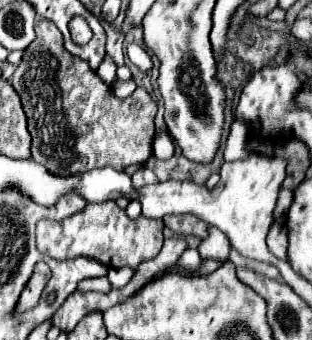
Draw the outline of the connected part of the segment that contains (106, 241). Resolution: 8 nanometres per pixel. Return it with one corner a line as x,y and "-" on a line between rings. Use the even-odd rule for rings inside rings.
114,200
102,204
86,204
82,212
72,214
60,222
40,220
36,228
36,246
42,254
52,256
56,260
67,260
79,256
96,258
98,262
121,268
128,266
132,270
138,268
140,262
154,258
164,242
164,222
154,218
128,218
122,208
-
89,244
89,246
88,246
-
89,248
89,254
88,254

